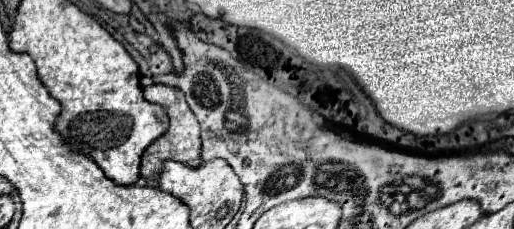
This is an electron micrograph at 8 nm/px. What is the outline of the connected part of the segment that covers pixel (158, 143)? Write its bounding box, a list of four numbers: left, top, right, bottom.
[141,84,201,178]

